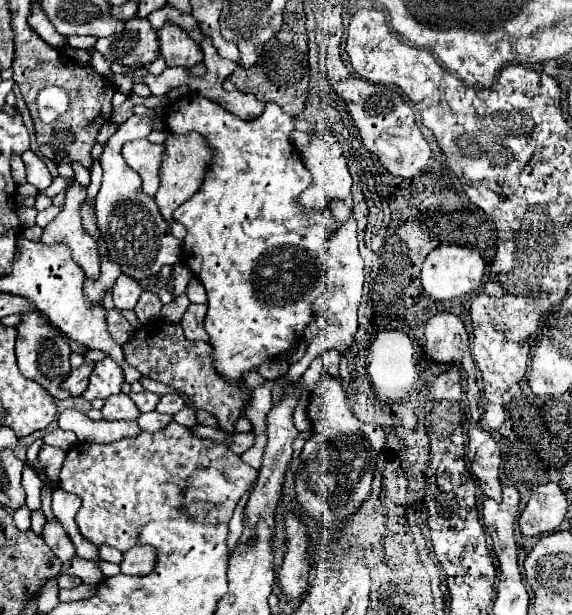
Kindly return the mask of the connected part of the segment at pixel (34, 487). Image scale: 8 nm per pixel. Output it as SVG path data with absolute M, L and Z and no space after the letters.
M29 465L23 467L23 489L27 493L27 507L31 511L39 511L41 509L41 479Z

